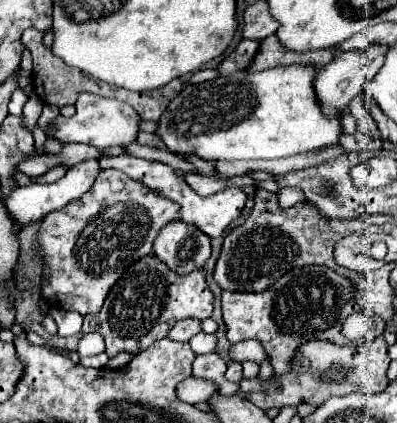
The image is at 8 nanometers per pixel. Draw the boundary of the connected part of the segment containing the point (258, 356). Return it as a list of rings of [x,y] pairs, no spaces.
[[[249,339],[245,343],[235,343],[229,353],[231,353],[231,359],[239,361],[239,363],[243,363],[243,361],[255,361],[257,365],[261,365],[267,359],[261,343],[253,341],[253,339]]]

